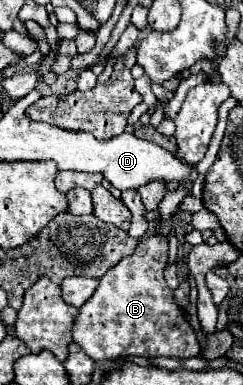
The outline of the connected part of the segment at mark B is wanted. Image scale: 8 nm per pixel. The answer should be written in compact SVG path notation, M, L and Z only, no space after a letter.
M163 235L143 237L135 253L111 267L99 279L95 293L79 307L71 329L73 343L77 343L93 361L133 355L179 359L199 355L199 341L163 279L167 251L169 247Z

